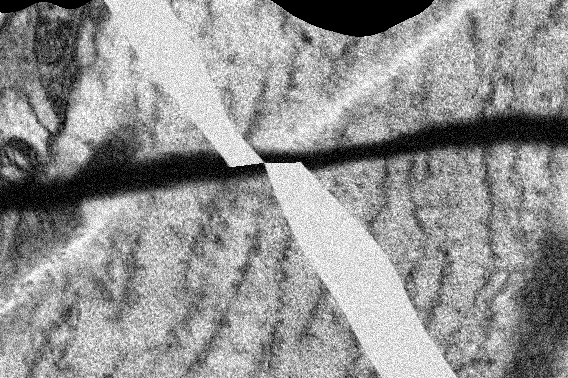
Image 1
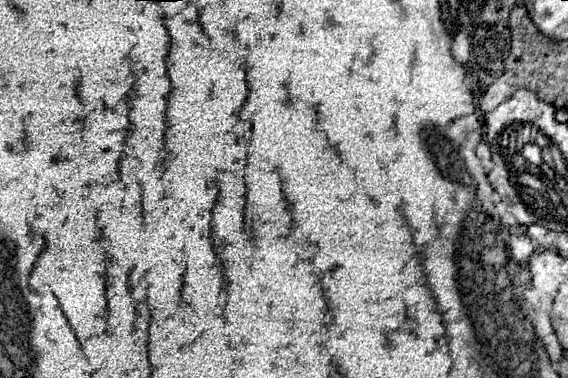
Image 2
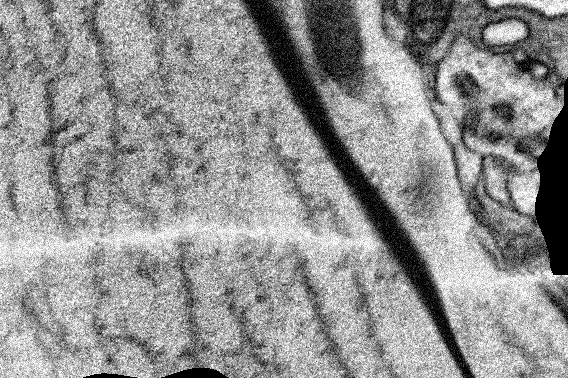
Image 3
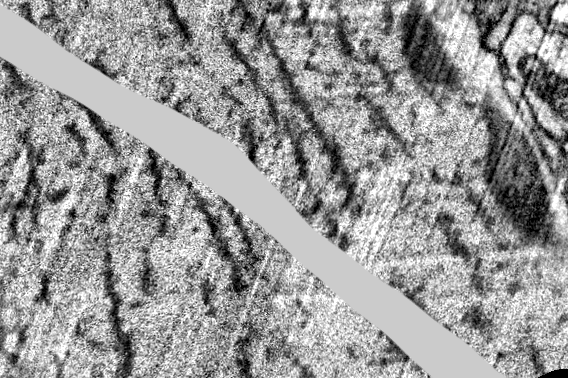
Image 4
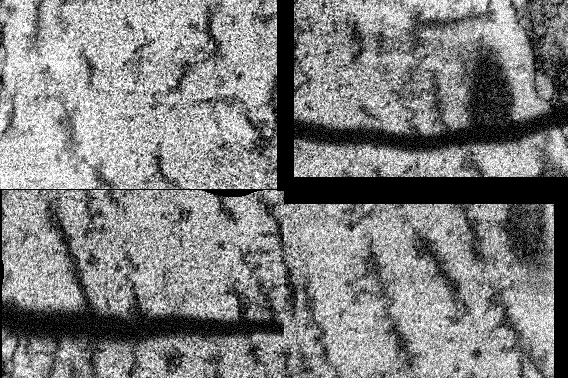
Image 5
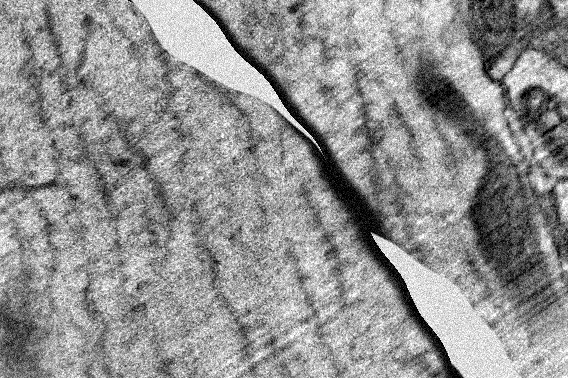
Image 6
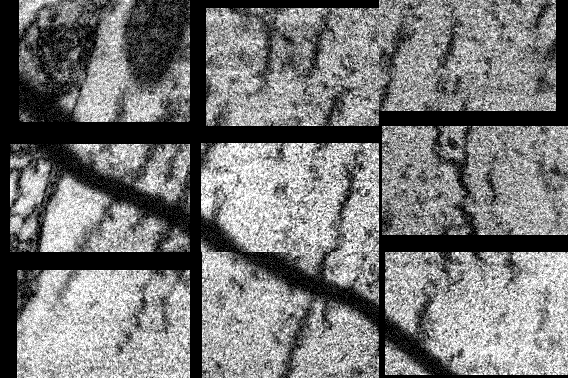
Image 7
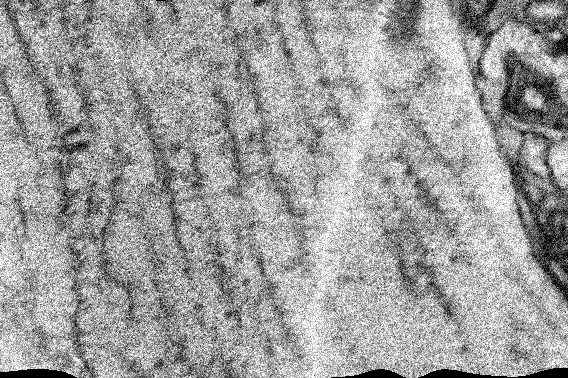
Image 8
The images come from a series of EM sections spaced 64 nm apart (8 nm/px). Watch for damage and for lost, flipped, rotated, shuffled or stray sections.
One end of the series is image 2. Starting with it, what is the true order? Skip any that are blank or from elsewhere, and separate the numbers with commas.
2, 1, 6, 4, 5, 3, 8, 7

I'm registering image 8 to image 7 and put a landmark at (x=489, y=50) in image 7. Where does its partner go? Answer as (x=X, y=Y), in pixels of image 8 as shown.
(x=26, y=35)

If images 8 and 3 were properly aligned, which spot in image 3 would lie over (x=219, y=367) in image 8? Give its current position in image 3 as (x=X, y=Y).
(x=248, y=352)

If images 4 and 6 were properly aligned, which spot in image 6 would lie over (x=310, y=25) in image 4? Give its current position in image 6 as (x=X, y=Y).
(x=323, y=31)

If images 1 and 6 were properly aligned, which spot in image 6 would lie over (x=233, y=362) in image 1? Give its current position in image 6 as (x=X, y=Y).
(x=310, y=370)

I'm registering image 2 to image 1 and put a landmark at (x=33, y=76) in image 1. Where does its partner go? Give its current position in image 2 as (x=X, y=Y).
(x=509, y=72)

